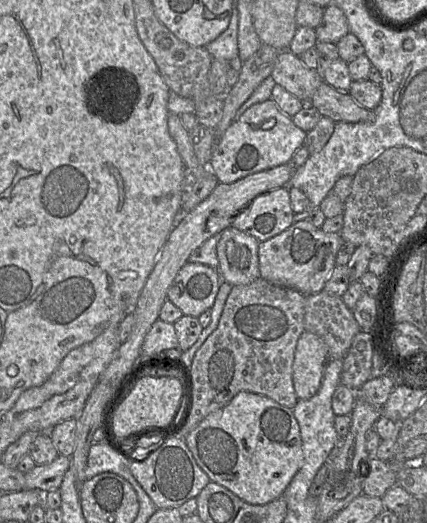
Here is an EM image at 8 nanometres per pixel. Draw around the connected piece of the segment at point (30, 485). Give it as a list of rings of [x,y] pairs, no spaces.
[[[58,455],[49,464],[36,465],[25,473],[25,490],[34,490],[40,493],[58,490],[65,472],[70,468],[70,462],[70,457]]]

